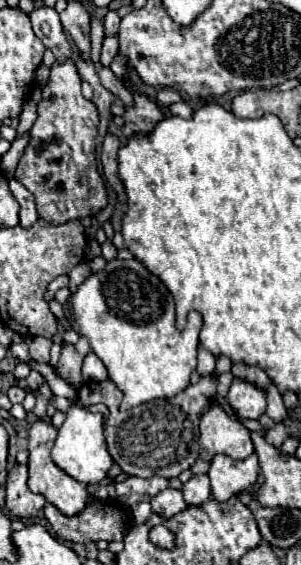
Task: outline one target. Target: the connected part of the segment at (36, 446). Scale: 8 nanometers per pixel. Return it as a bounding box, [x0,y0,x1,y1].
[29,419,87,515]

